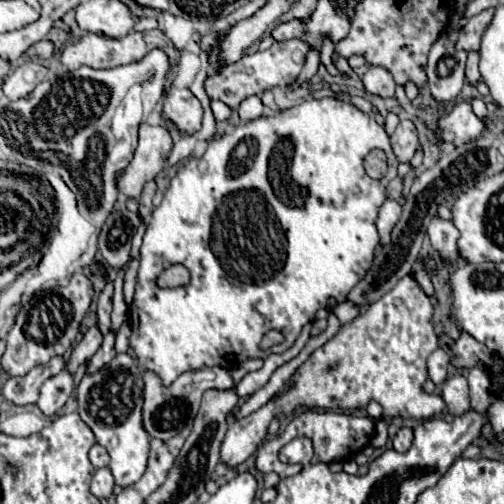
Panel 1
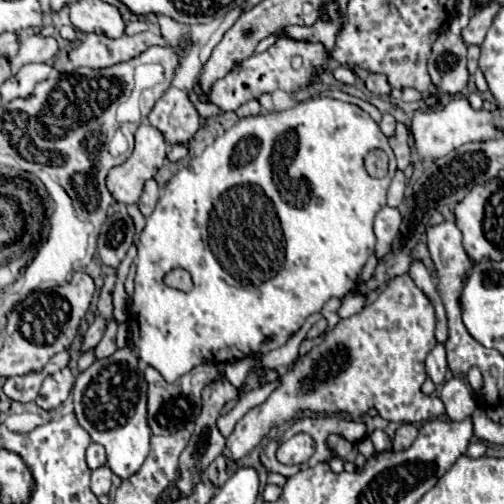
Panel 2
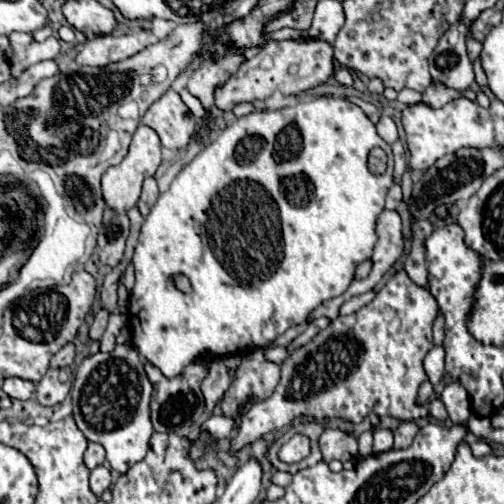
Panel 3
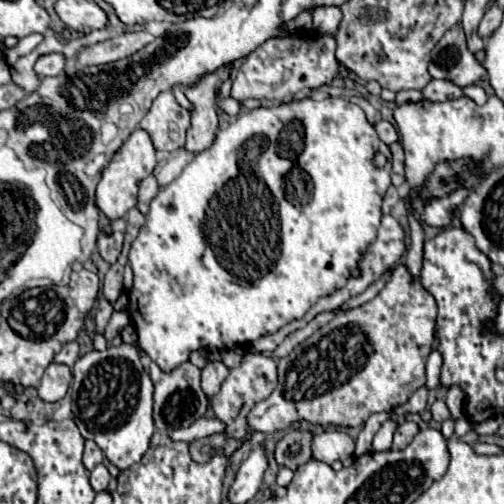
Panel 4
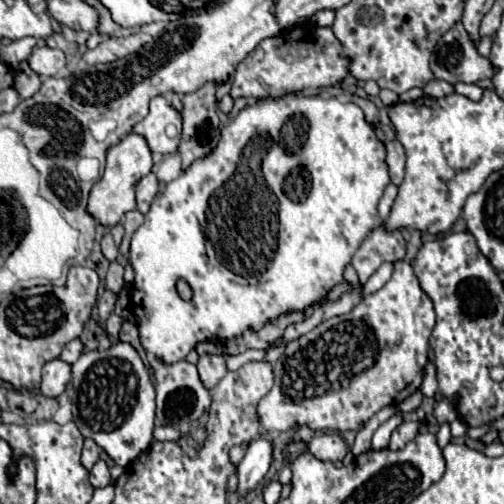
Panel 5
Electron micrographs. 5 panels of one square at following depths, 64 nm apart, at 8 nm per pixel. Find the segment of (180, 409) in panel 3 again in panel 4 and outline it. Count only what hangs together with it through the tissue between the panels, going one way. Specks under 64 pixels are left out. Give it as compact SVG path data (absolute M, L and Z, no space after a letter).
M150 362L150 378L154 382L154 424L158 430L170 432L182 426L190 426L194 420L206 414L208 398L200 388L200 368L192 362L182 364L170 374L164 374L158 364Z

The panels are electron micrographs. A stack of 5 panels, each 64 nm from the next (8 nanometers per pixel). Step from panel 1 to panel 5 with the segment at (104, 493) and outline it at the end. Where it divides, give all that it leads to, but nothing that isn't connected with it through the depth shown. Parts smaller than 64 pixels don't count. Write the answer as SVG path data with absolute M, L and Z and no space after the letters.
M98 460L94 464L94 468L90 470L90 484L94 488L104 488L104 486L110 484L110 470L108 470L104 460Z

